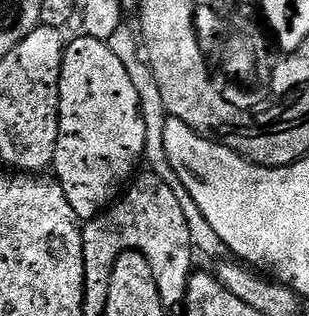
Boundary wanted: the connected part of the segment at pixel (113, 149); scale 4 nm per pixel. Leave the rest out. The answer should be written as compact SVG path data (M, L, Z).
M77 36L72 40L74 42L70 41L66 45L61 61L57 97L59 132L51 170L55 181L63 188L63 196L67 196L67 204L71 204L77 219L92 220L118 197L122 187L134 177L138 169L137 161L140 163L145 153L145 121L141 115L139 92L135 92L135 84L131 84L127 68L123 68L119 56L111 52L109 43L84 36Z

